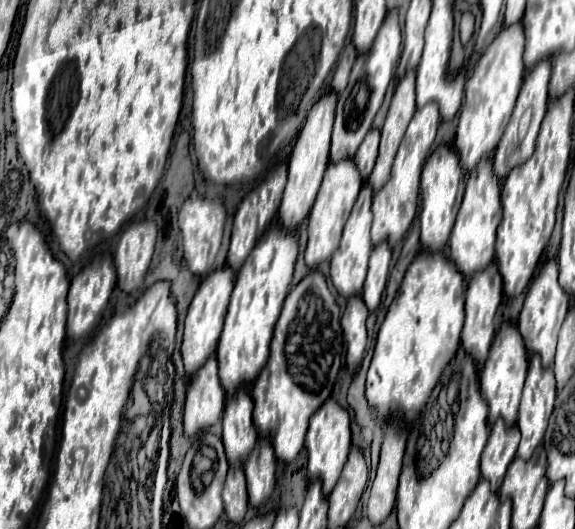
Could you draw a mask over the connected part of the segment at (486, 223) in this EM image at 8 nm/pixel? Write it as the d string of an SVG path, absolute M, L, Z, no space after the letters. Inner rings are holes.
M480 160L474 172L468 172L466 192L462 206L458 210L452 234L450 234L450 256L456 262L458 270L470 278L474 272L484 270L494 258L494 242L496 228L502 220L502 204L500 204L500 180L492 172L492 160Z

